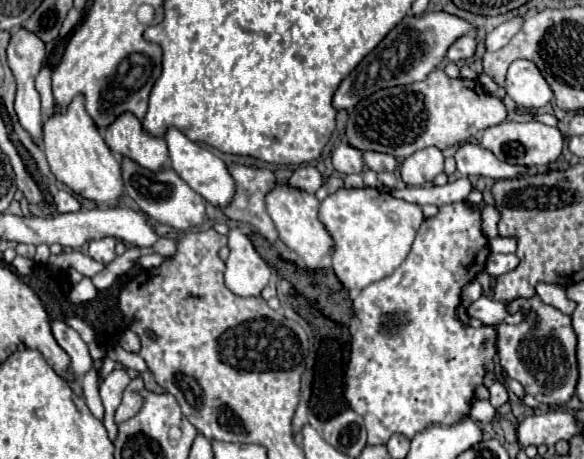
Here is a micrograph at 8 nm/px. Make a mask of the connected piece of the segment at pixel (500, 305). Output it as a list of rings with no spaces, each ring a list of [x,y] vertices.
[[[480,296],[468,308],[468,314],[472,318],[478,318],[482,324],[490,324],[490,326],[496,326],[500,322],[520,322],[520,318],[524,318],[524,314],[508,314],[508,300],[500,302],[488,296]]]

